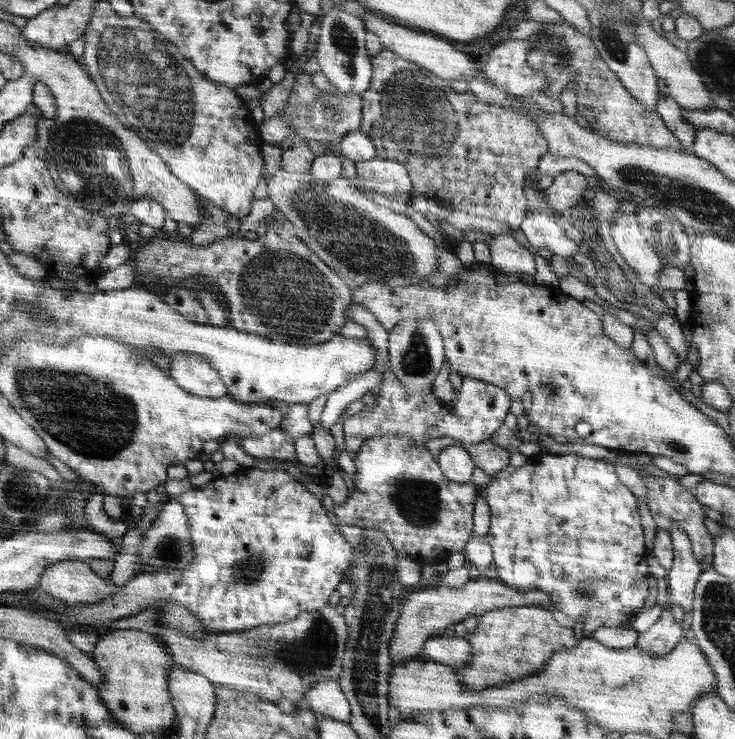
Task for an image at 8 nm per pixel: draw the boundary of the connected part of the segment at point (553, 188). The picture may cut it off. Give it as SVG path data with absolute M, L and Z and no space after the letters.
M577 170L561 172L553 178L553 183L543 190L543 198L548 207L557 213L572 208L584 200L584 192L588 190L587 178Z

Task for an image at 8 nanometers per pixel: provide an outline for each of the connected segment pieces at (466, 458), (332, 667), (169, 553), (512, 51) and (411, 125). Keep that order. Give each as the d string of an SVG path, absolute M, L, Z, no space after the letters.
M450 445L444 447L438 455L439 466L445 472L446 478L459 483L468 483L474 472L472 455L464 447Z
M326 606L321 610L303 613L294 618L294 621L282 625L260 625L256 629L234 632L210 632L201 638L186 636L169 626L157 623L152 632L165 642L174 662L204 675L213 685L226 685L230 689L248 691L268 702L288 698L298 709L302 707L303 694L311 690L314 682L339 680L349 637L349 626L342 616L334 606Z
M170 498L149 528L141 529L140 526L133 523L119 542L122 550L116 556L114 569L112 569L110 579L108 579L112 582L112 586L122 587L135 577L138 573L138 570L136 570L138 563L142 563L144 568L140 573L184 571L188 568L188 565L192 564L192 558L194 558L189 522L187 521L184 506L178 498Z
M532 39L508 40L499 43L492 51L478 59L480 72L486 76L488 82L492 82L498 90L502 90L506 94L511 93L517 97L538 95L542 89L549 86L549 78L528 64L529 54L532 54L535 48L537 48L537 44Z
M387 48L374 55L373 83L361 96L364 116L360 131L372 140L376 157L394 159L406 167L414 184L413 193L422 194L455 212L462 210L472 216L504 222L510 226L512 234L521 227L526 214L522 188L526 174L549 152L549 144L530 114L482 103L469 91L456 94L448 88L448 81Z

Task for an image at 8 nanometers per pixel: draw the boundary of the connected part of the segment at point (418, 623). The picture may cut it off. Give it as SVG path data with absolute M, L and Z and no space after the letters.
M484 576L470 580L461 588L440 586L409 589L404 595L400 615L396 620L391 644L389 644L391 666L417 658L430 637L443 635L448 626L462 623L470 616L480 618L485 613L490 613L490 610L522 606L540 606L544 610L560 614L558 609L554 609L554 605L555 603L550 603L550 596L541 590L530 592L514 591L506 584Z

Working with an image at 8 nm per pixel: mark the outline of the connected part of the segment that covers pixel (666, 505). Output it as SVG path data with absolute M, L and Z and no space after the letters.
M642 476L647 486L646 504L650 509L650 514L656 522L658 529L667 530L669 532L672 523L678 523L690 538L693 558L700 563L702 571L708 571L713 566L714 540L713 536L707 531L704 525L704 519L707 517L702 504L693 493L693 489L686 489L677 483L673 477L657 477L650 478Z

